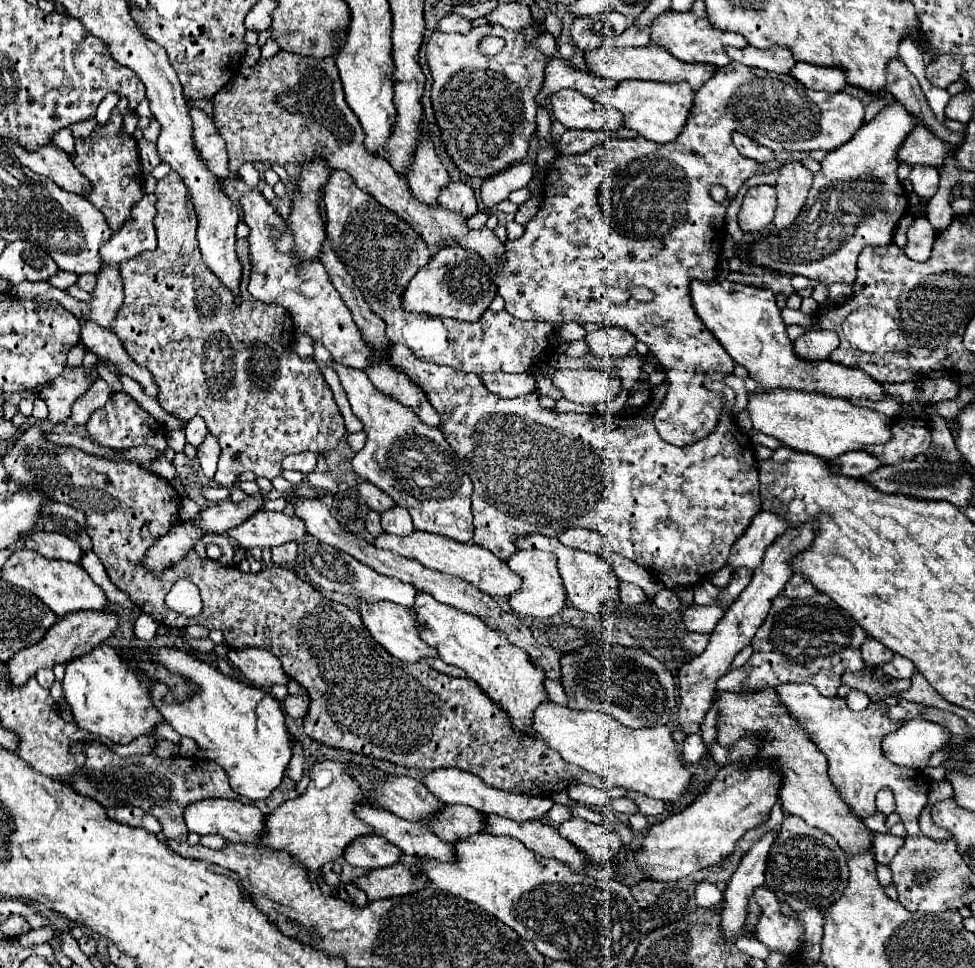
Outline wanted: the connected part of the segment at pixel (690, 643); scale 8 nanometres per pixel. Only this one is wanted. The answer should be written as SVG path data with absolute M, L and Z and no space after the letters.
M691 633L679 639L679 647L683 647L685 651L691 651L693 655L703 653L707 643L709 643L709 633Z

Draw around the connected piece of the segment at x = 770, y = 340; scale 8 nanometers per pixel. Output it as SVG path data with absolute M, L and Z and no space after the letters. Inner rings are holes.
M693 279L691 301L703 325L717 337L717 341L725 347L725 351L733 357L733 361L737 365L743 365L749 371L749 377L759 385L761 393L769 393L771 389L787 389L787 391L823 393L841 399L851 399L851 397L869 399L875 403L883 399L895 399L901 405L901 413L905 413L907 417L921 419L927 415L925 405L917 401L903 403L899 397L889 395L879 381L869 377L859 367L845 367L829 359L809 361L799 357L793 349L793 341L787 337L781 311L775 303L775 295L767 289L757 289L727 279L713 279L711 283Z

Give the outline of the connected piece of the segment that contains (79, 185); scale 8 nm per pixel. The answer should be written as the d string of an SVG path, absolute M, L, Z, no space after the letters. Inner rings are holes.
M3 137L3 143L15 153L19 163L29 167L33 173L49 177L59 187L63 187L71 193L85 195L85 191L89 191L87 179L75 169L69 155L65 151L61 151L57 145L47 143L47 145L39 147L37 151L27 151L25 147L19 147L19 143L13 141L11 137Z

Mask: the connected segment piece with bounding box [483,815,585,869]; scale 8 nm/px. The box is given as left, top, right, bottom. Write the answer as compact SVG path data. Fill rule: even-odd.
M487 815L483 829L491 835L509 835L513 839L519 839L527 845L527 849L541 857L553 857L581 869L585 865L583 855L567 839L559 837L551 825L543 825L539 821L511 821L499 815Z

